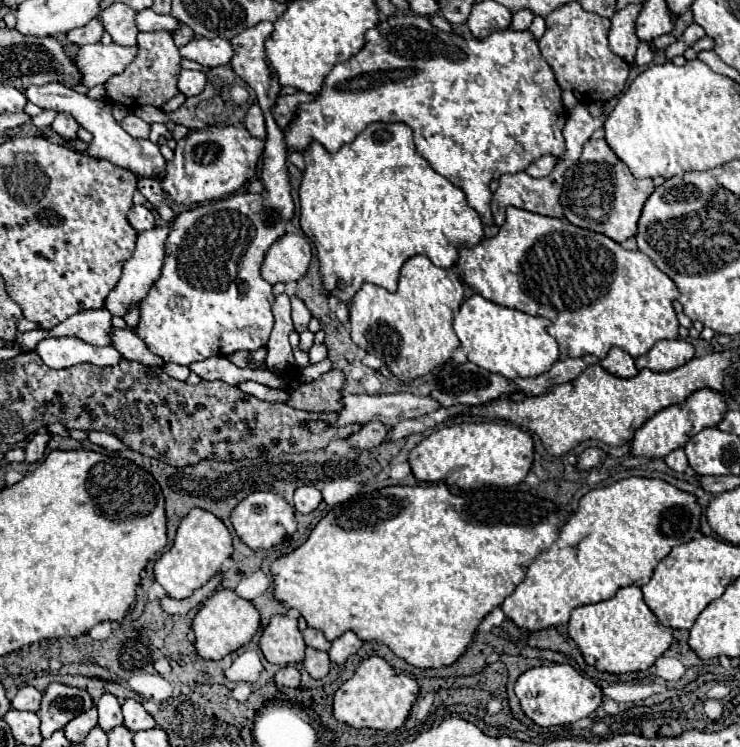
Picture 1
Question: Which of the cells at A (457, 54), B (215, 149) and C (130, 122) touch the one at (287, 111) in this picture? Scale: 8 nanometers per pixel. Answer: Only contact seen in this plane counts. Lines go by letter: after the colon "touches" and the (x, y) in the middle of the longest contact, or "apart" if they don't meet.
A: touches (298, 110)
B: apart
C: apart

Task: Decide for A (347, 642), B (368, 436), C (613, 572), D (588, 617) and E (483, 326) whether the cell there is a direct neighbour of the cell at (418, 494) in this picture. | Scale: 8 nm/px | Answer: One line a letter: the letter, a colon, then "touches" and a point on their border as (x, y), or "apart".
A: touches (354, 633)
B: apart
C: touches (531, 563)
D: apart
E: apart

